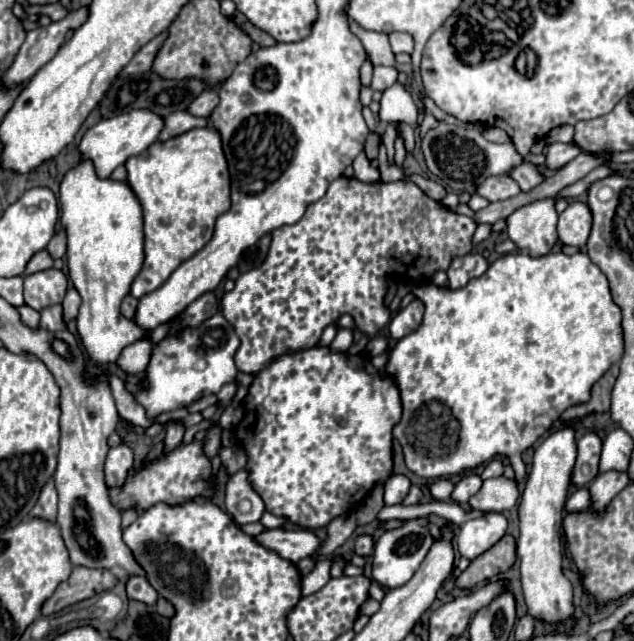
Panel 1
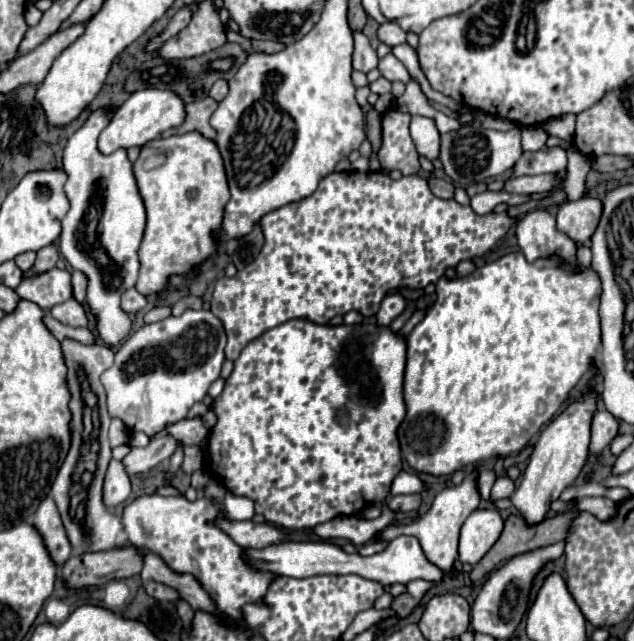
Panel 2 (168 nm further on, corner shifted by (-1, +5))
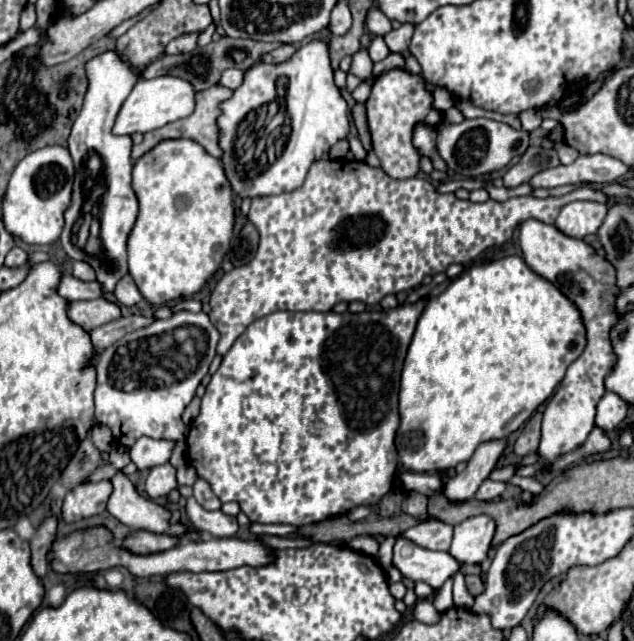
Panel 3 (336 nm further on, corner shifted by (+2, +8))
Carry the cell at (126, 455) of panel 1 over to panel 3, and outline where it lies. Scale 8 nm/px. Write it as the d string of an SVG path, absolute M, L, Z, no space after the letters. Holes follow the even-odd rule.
M112 481L78 485L64 499L62 519L66 523L72 523L72 521L78 521L82 517L98 515L106 509L106 503L108 503L110 495L112 495Z

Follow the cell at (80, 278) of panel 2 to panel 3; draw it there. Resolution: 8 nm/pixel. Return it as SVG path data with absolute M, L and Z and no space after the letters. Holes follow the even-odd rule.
M74 261L74 265L72 265L72 275L78 277L80 281L86 281L86 283L94 279L92 267L90 267L88 263L84 263L84 261Z

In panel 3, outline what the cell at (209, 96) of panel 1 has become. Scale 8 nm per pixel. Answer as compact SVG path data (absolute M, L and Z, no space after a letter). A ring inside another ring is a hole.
M226 69L218 81L218 85L228 87L228 89L236 89L242 83L242 71L240 69Z

